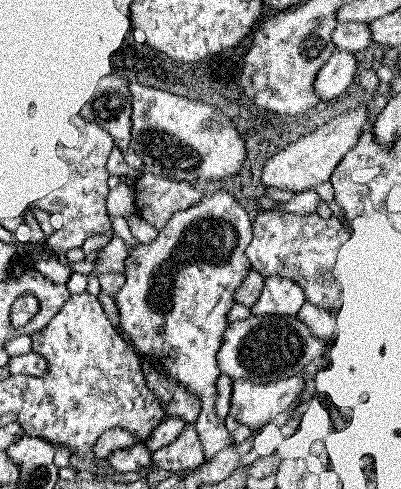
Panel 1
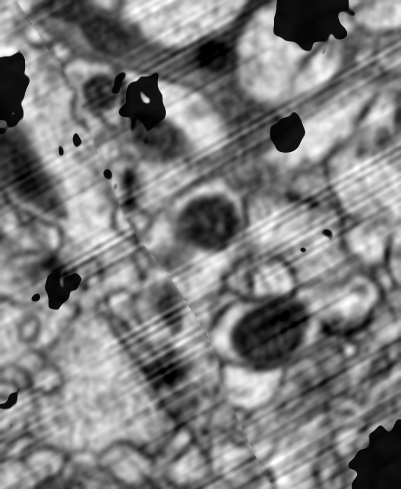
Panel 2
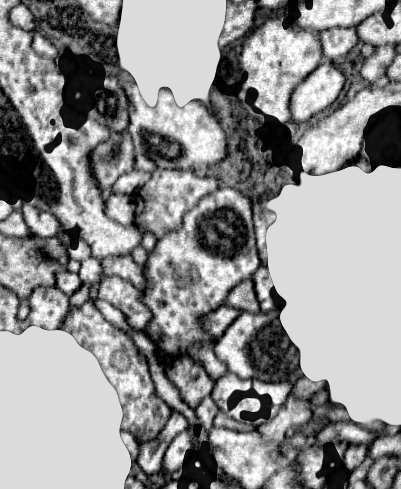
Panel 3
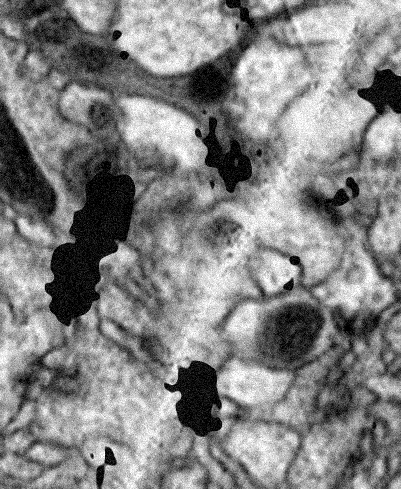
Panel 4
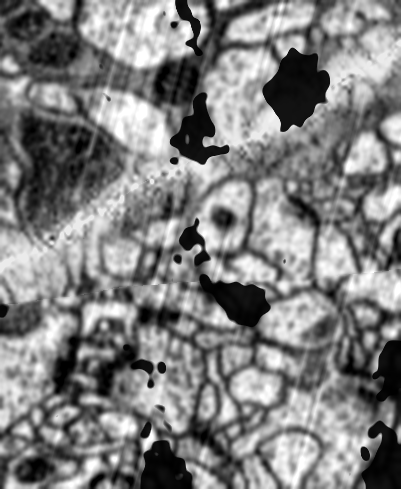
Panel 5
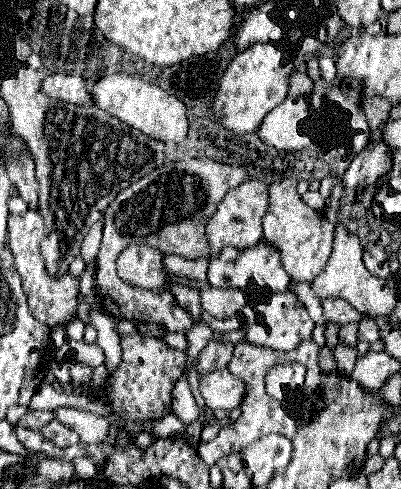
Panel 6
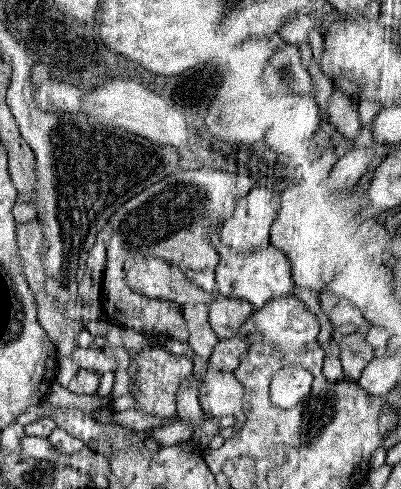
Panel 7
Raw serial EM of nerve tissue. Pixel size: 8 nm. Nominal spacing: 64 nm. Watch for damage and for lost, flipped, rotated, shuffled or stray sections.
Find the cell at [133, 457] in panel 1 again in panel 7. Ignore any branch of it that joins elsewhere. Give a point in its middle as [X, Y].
[79, 424]

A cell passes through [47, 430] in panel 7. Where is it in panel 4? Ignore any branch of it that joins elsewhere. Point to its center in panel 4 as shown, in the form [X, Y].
[18, 442]

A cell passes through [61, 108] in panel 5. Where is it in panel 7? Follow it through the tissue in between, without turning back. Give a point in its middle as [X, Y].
[56, 97]

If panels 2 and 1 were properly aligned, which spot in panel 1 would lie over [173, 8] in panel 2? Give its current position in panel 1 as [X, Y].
[180, 22]

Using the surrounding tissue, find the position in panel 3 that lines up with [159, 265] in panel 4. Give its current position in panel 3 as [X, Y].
[164, 253]

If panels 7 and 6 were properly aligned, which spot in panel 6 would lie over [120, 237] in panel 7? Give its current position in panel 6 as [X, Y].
[113, 228]

